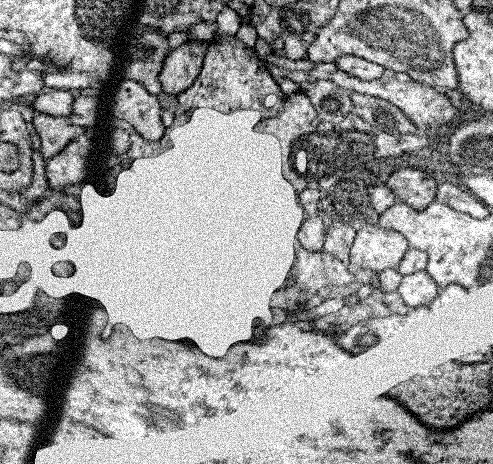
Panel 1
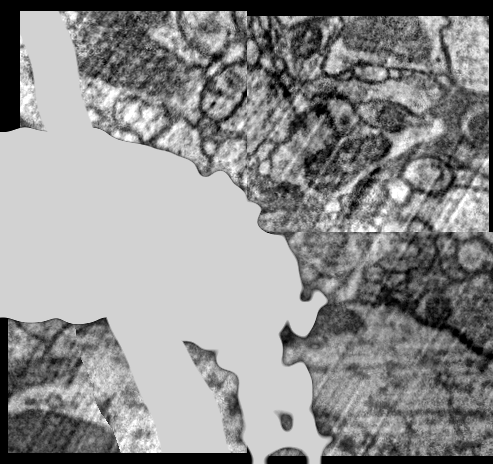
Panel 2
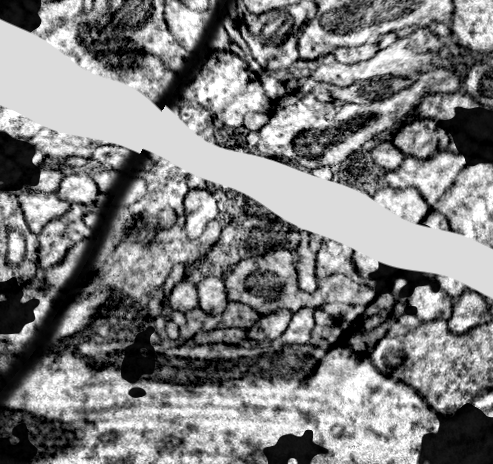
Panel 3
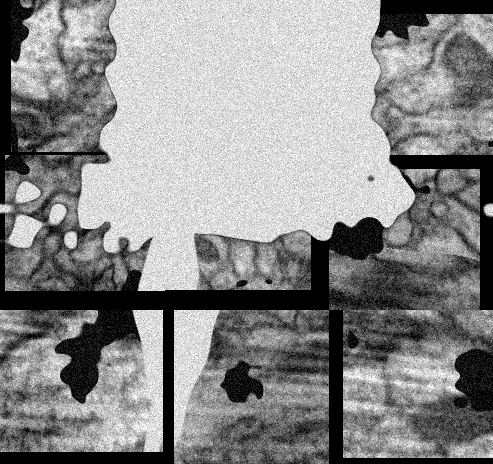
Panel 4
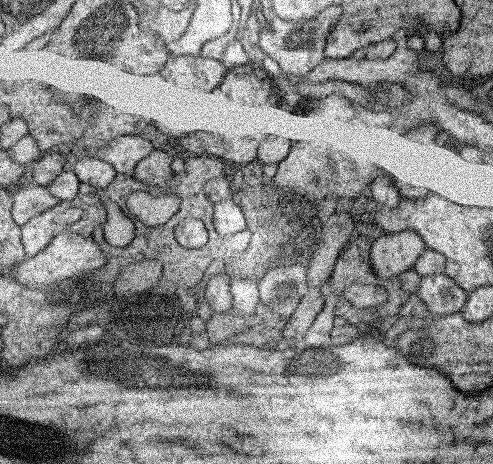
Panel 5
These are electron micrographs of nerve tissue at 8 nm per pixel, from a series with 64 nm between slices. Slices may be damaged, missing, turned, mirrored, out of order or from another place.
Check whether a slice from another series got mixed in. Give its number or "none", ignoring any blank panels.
none

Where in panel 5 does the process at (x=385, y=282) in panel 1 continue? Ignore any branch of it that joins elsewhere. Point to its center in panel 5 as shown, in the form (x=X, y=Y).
(x=411, y=282)

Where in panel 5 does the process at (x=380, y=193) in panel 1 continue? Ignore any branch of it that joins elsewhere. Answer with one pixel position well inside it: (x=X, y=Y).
(x=384, y=191)

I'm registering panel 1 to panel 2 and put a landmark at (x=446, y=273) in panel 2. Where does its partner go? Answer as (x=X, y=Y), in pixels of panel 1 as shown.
(x=385, y=305)

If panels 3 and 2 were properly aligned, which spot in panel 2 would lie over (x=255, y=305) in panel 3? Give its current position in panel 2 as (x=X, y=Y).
(x=315, y=262)

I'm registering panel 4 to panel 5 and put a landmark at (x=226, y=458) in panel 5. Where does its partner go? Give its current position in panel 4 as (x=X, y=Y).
(x=265, y=442)

